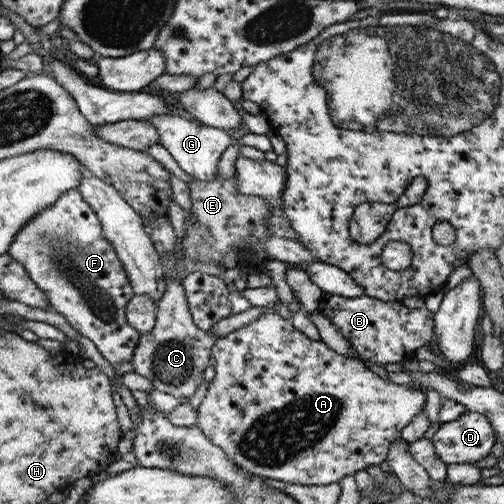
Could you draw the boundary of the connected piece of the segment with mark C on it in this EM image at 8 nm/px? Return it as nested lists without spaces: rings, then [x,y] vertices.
[[[171,279],[166,282],[163,297],[156,304],[155,322],[149,332],[140,333],[136,347],[131,356],[132,372],[141,375],[152,384],[152,388],[171,394],[175,398],[190,398],[202,381],[203,371],[208,366],[210,350],[216,338],[210,336],[193,324],[189,314],[181,280]]]

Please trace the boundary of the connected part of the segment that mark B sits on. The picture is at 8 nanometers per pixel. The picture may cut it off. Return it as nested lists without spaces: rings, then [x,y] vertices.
[[[364,295],[357,298],[323,297],[316,310],[339,329],[339,333],[349,342],[349,347],[355,351],[355,358],[362,363],[369,360],[381,366],[405,362],[416,348],[431,343],[434,333],[433,313],[424,307],[410,310],[398,302],[383,302]]]

